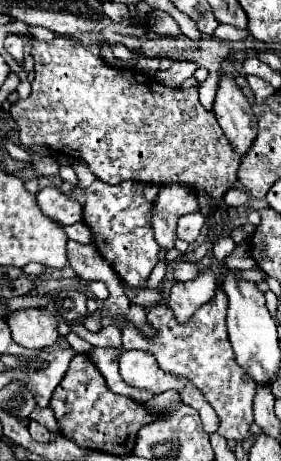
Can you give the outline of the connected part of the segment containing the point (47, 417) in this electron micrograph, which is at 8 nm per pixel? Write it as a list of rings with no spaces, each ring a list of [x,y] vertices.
[[[35,407],[33,413],[29,415],[29,419],[45,425],[45,427],[47,427],[49,431],[53,431],[53,433],[59,433],[59,431],[57,431],[57,421],[55,421],[53,411],[51,411],[49,407],[45,407],[45,409],[43,409],[43,407]]]

